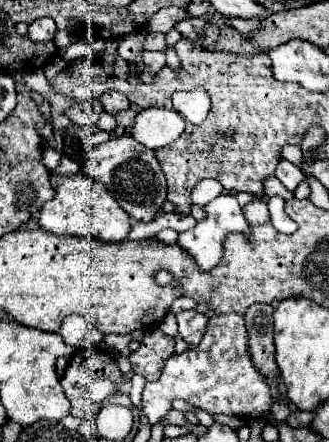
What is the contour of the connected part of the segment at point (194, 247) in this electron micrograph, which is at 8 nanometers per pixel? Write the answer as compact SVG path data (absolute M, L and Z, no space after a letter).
M223 193L217 199L213 199L211 203L207 203L203 207L203 211L205 211L205 219L199 221L193 229L189 229L185 233L179 233L179 241L177 243L197 261L197 265L201 269L213 269L221 261L221 255L223 255L223 237L229 231L247 233L249 231L249 223L245 221L245 215L243 215L241 205L237 203L237 197L229 195L229 193Z

